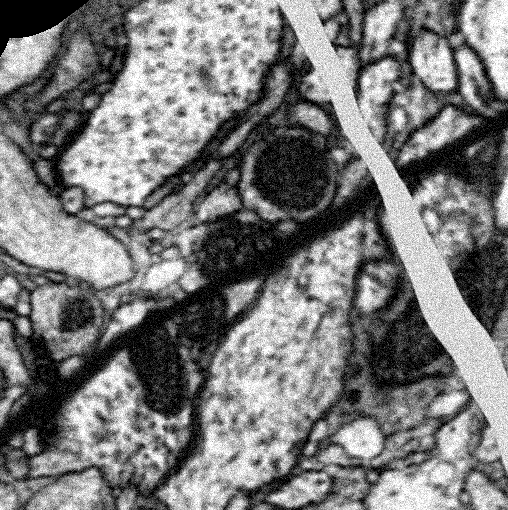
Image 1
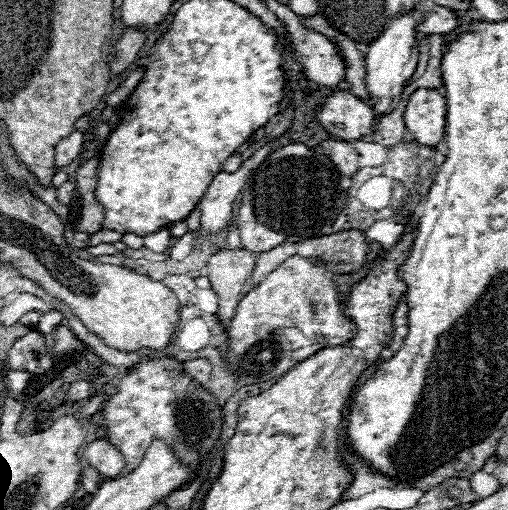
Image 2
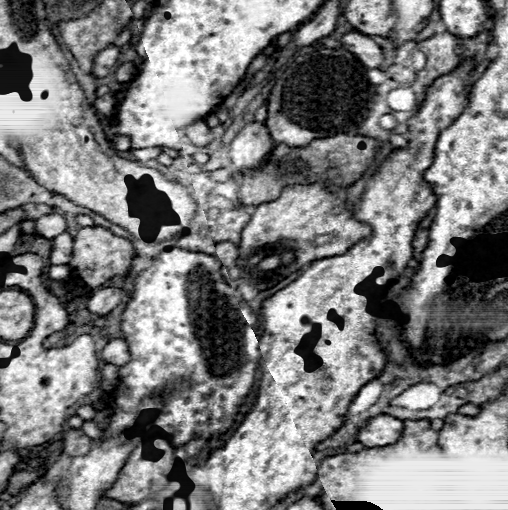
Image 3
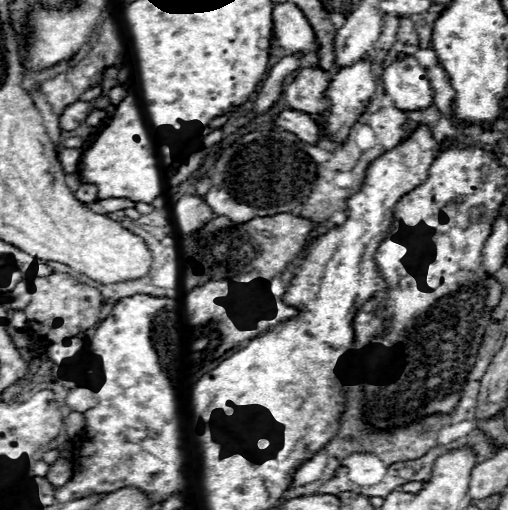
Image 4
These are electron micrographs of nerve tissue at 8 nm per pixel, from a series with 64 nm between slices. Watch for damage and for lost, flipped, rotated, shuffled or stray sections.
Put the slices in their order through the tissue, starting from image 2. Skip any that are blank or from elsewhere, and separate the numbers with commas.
2, 3, 4, 1

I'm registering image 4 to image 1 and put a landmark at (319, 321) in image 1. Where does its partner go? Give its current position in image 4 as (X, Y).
(324, 360)

